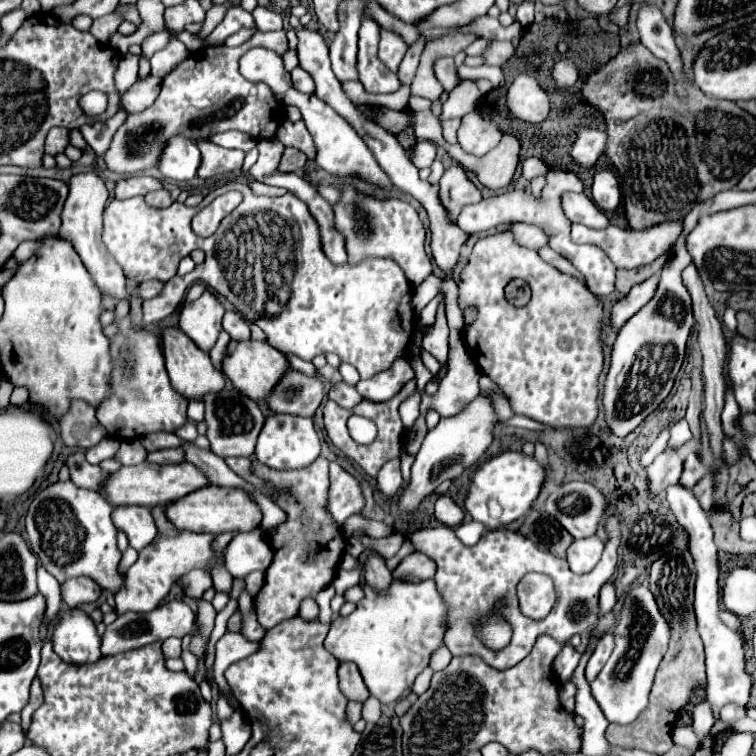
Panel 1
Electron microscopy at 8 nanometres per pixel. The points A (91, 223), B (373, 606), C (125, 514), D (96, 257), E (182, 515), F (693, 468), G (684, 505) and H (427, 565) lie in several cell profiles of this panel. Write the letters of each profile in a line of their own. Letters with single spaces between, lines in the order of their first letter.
A D
B
C
E
F
G
H

